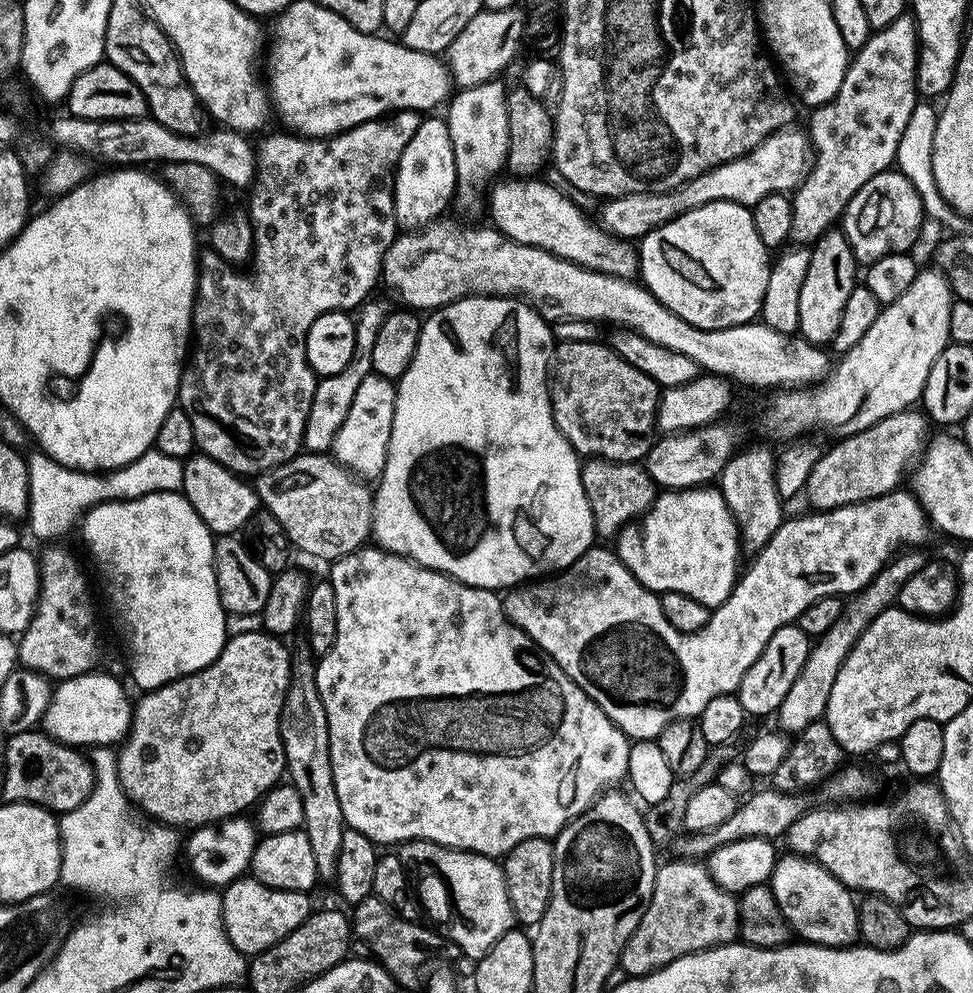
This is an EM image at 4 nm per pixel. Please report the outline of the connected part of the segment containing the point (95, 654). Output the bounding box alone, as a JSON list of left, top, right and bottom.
[18,548,100,681]

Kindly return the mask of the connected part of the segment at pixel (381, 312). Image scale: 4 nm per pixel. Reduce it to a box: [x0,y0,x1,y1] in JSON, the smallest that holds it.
[303,299,390,454]

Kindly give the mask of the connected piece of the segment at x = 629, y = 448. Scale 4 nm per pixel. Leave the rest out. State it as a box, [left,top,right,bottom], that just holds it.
[550,340,661,462]

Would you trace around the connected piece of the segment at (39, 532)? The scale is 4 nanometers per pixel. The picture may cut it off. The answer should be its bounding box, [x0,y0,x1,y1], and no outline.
[28,450,184,540]

